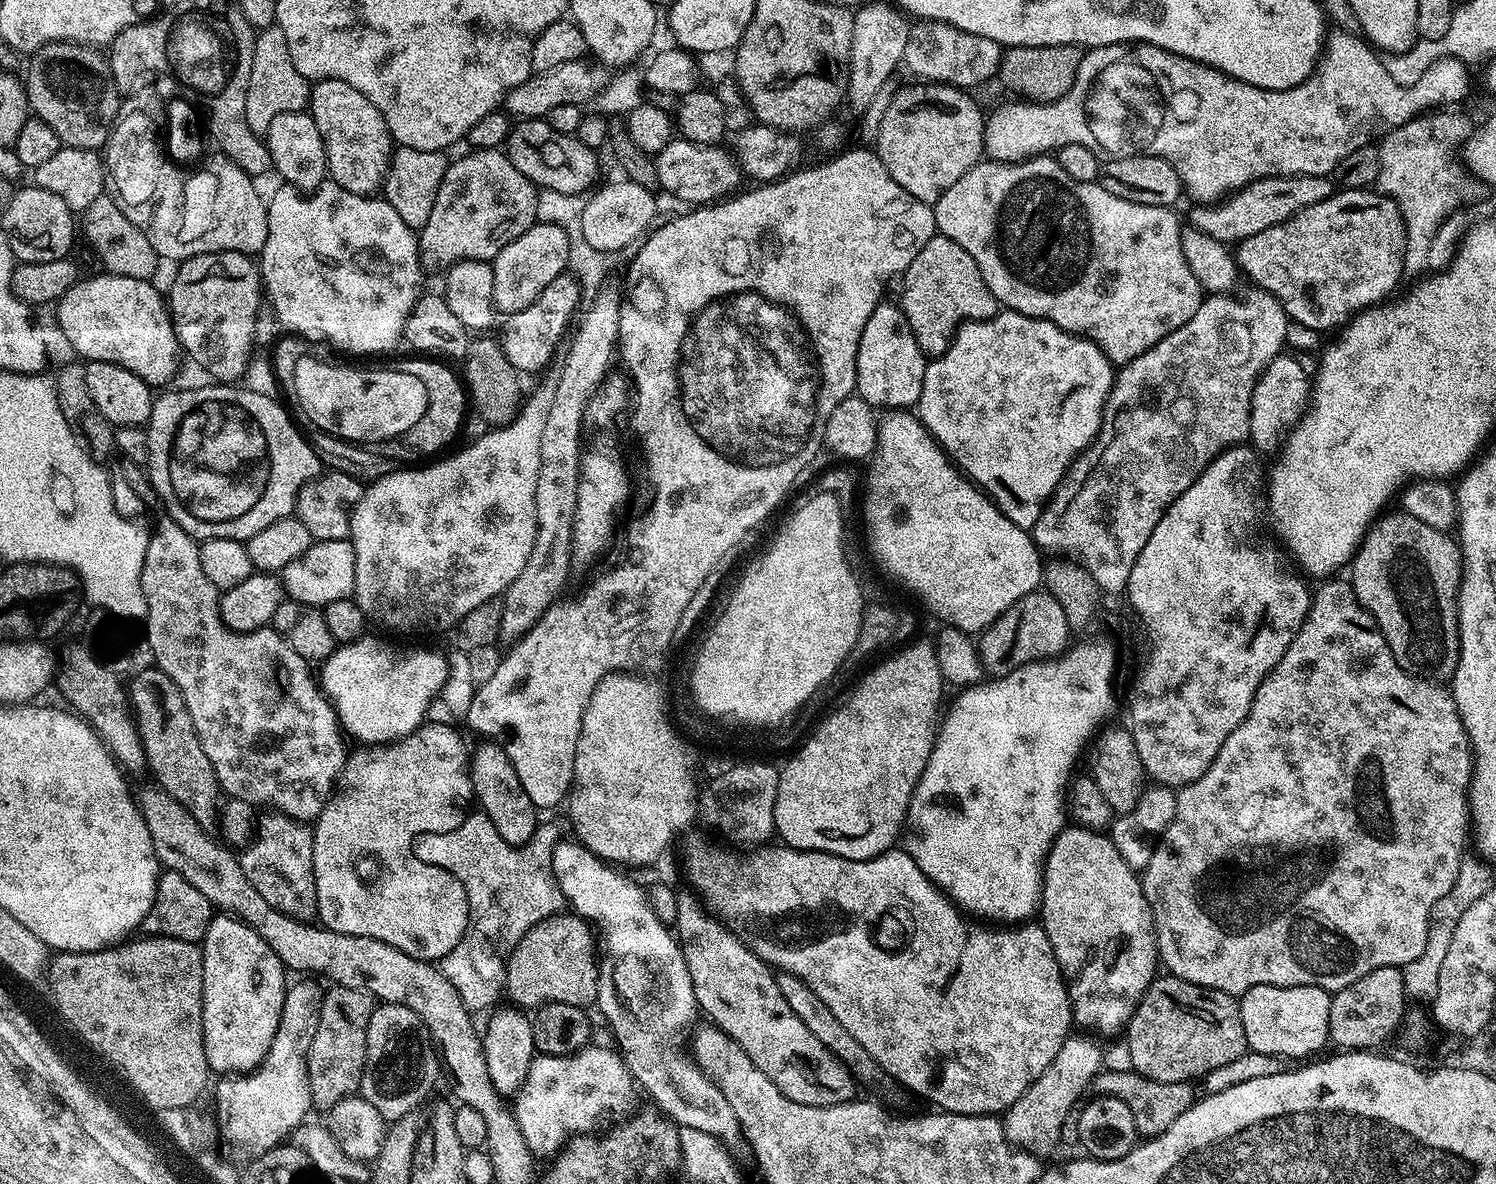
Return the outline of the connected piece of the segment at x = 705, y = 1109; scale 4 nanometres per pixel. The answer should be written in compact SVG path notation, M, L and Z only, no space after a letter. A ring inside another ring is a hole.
M570 838L565 844L557 843L552 849L552 873L556 876L556 885L560 888L560 893L564 895L565 901L572 904L571 911L579 916L581 920L587 922L597 933L604 932L604 941L601 939L598 944L600 965L600 977L598 978L598 990L596 991L596 1004L600 1012L604 1015L606 1023L612 1027L612 1032L616 1035L615 1047L620 1053L620 1057L624 1060L624 1065L628 1068L628 1072L632 1075L633 1081L657 1104L659 1111L663 1113L667 1119L680 1128L693 1128L694 1130L705 1131L706 1134L716 1136L721 1142L731 1142L730 1140L740 1140L742 1129L738 1118L734 1114L734 1110L730 1106L730 1102L726 1102L726 1098L722 1094L722 1090L718 1090L716 1083L705 1074L695 1059L684 1049L684 1043L688 1040L688 1027L695 1022L698 1017L698 1009L696 1006L696 995L694 994L694 986L690 982L690 970L686 966L686 958L682 954L677 937L670 931L669 925L660 921L658 914L654 914L654 910L648 901L648 893L643 887L639 888L634 881L628 876L623 876L623 871L617 870L615 867L609 866L599 856L595 856L588 847Z

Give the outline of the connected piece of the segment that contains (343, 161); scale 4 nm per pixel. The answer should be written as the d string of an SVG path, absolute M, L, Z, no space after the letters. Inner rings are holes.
M317 80L310 88L308 108L318 126L318 134L322 134L331 183L342 186L359 196L372 196L379 193L388 174L388 163L393 159L394 141L378 106L374 106L374 102L366 98L366 94L354 90L354 86L346 86L346 82Z

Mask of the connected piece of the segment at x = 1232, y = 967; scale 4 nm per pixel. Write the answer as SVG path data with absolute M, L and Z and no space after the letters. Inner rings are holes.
M1325 579L1321 583L1324 585L1312 592L1312 608L1308 612L1308 617L1302 622L1294 642L1290 642L1290 646L1286 650L1286 654L1282 654L1278 666L1274 666L1274 670L1270 670L1270 674L1262 682L1262 686L1258 686L1258 690L1250 702L1250 710L1246 714L1246 718L1240 723L1238 730L1234 730L1230 734L1230 738L1226 738L1226 742L1222 742L1222 750L1218 750L1218 754L1212 765L1206 770L1206 774L1202 774L1202 778L1184 785L1176 792L1174 818L1170 822L1170 826L1166 826L1164 835L1157 840L1150 862L1142 869L1144 897L1152 911L1152 927L1156 930L1156 950L1159 963L1163 967L1165 964L1168 967L1165 969L1171 975L1182 978L1186 982L1194 982L1203 988L1222 990L1237 998L1243 996L1254 986L1318 986L1334 993L1350 986L1350 982L1358 982L1358 978L1370 974L1370 970L1400 968L1414 962L1414 958L1418 958L1418 954L1422 954L1422 950L1426 950L1430 910L1434 906L1434 902L1438 902L1438 898L1442 898L1442 894L1446 894L1450 890L1450 886L1454 886L1454 878L1458 878L1458 866L1466 859L1464 843L1467 840L1469 843L1470 840L1468 790L1472 787L1474 757L1472 743L1468 741L1464 723L1458 714L1458 706L1454 702L1451 691L1445 685L1444 688L1440 685L1443 683L1419 674L1405 672L1402 666L1398 666L1386 638L1376 626L1376 619L1367 610L1361 608L1351 583L1347 579L1336 579Z

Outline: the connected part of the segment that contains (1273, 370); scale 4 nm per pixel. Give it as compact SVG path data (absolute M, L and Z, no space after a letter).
M1281 354L1268 364L1260 376L1251 395L1249 441L1259 453L1279 449L1283 437L1294 428L1305 415L1311 401L1310 374L1297 361L1297 357Z

